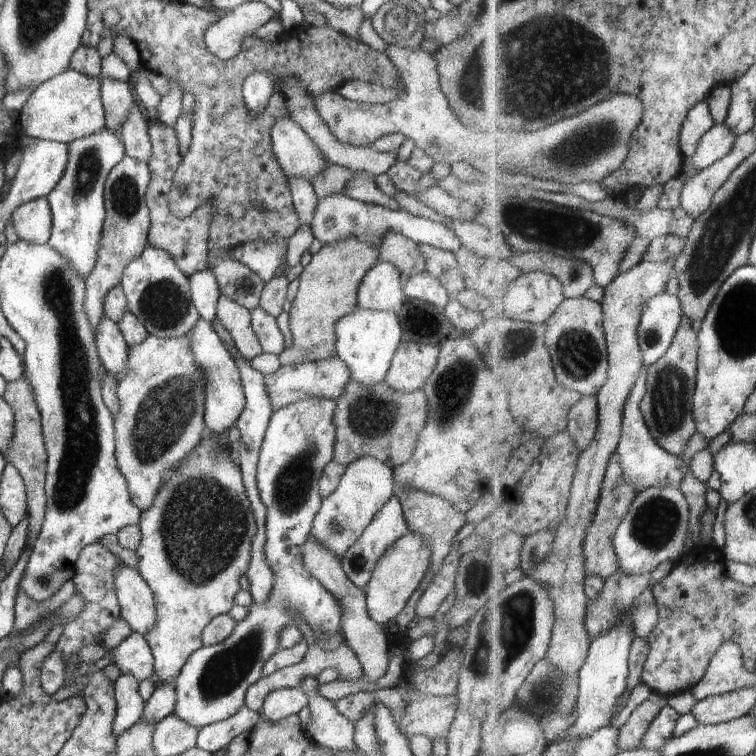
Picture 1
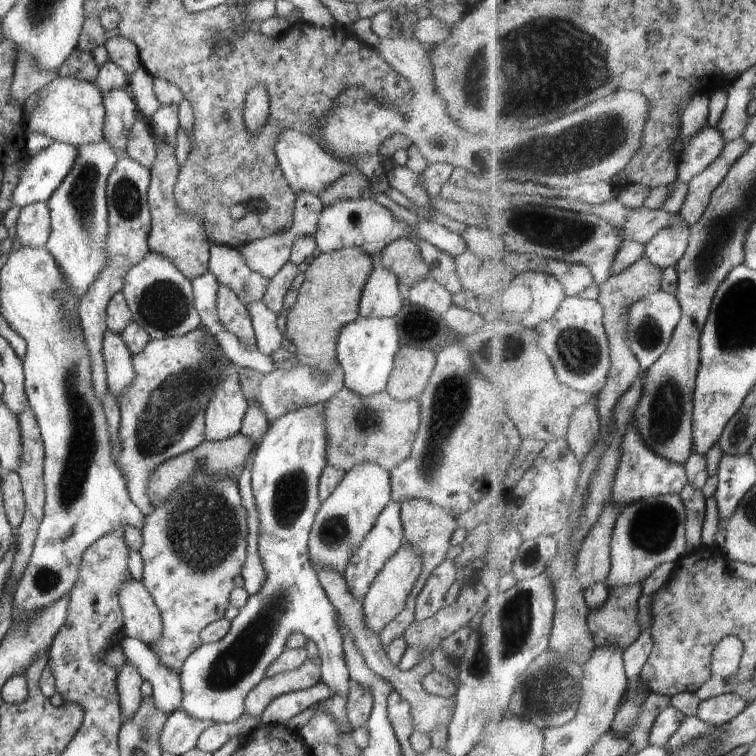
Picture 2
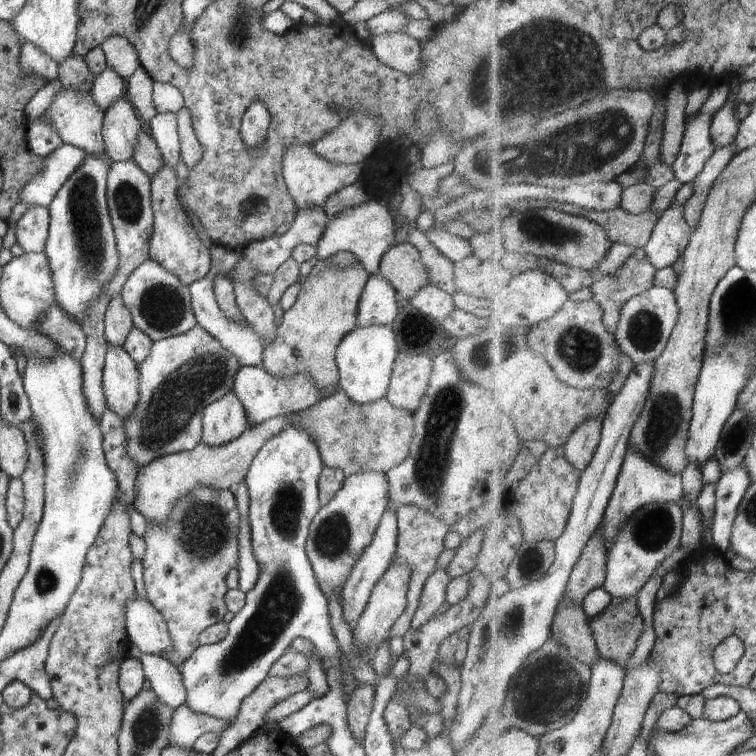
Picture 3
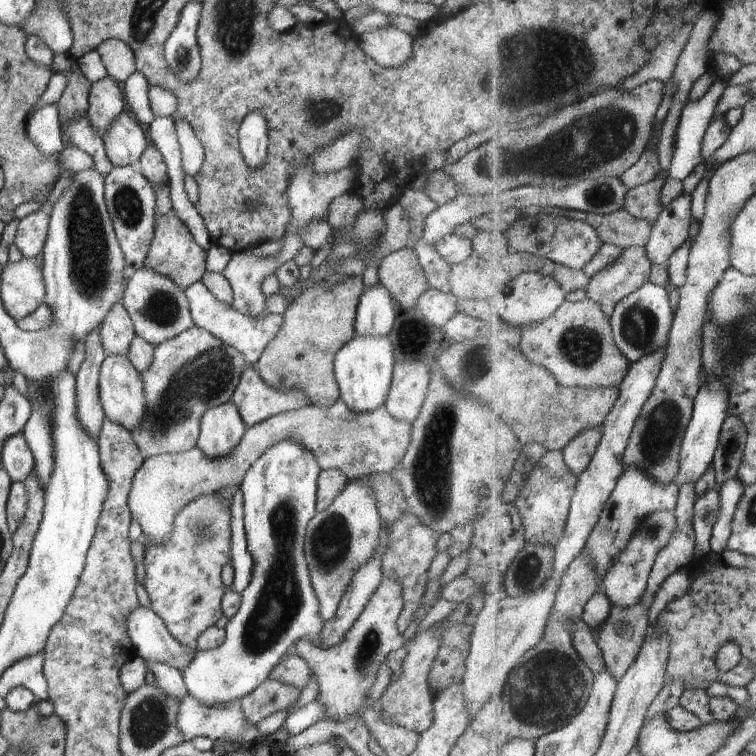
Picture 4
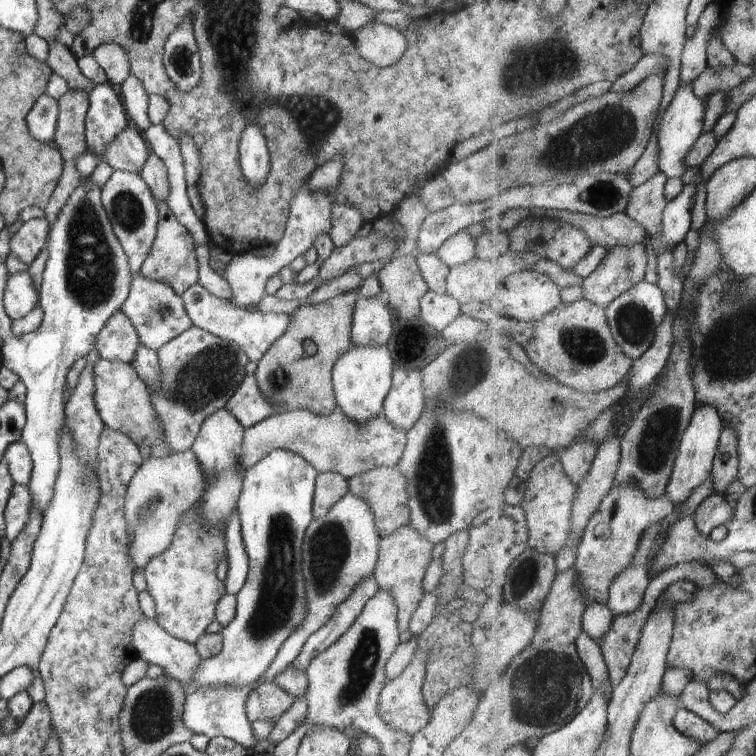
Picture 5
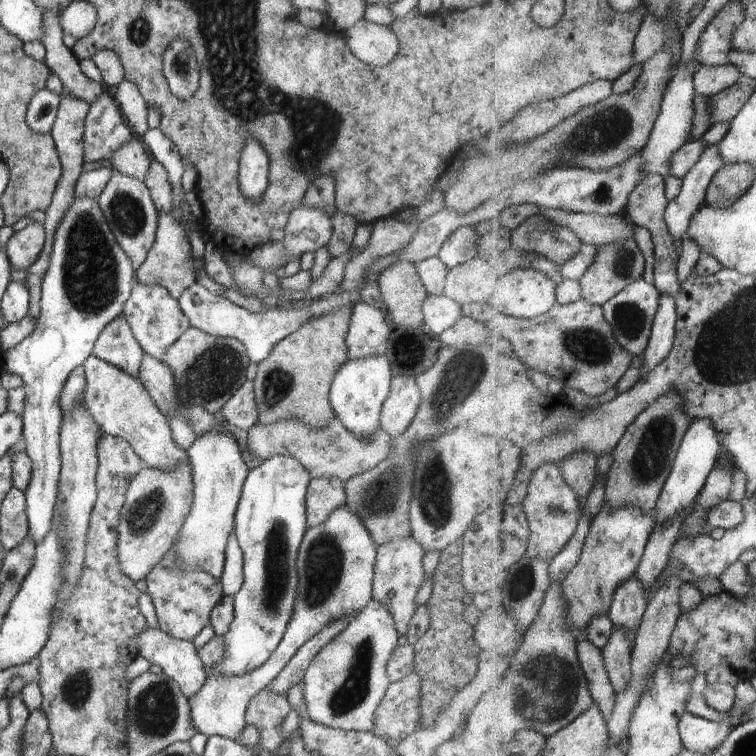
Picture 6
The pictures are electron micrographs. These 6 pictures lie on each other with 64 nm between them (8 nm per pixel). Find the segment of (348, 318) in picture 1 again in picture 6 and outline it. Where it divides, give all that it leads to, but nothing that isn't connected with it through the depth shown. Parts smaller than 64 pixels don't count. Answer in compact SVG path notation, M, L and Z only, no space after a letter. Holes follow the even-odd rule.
M385 354L357 361L347 360L334 375L329 388L329 403L334 416L357 439L368 441L375 434L392 379L391 368Z

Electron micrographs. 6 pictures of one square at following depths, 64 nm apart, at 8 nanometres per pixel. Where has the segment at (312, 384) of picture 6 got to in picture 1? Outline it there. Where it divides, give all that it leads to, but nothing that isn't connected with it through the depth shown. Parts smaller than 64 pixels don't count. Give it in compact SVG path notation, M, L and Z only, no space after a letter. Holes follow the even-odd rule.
M356 237L333 245L316 246L312 259L300 275L298 293L289 311L292 347L277 355L281 366L318 362L335 355L335 324L342 317L355 312L360 283L378 261L378 247L363 243Z

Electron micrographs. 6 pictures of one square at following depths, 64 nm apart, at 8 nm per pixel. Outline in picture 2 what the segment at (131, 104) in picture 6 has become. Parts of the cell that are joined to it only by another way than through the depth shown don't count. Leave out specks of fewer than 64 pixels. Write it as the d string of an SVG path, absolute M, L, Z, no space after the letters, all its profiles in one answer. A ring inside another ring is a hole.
M143 67L129 77L126 88L135 101L137 111L146 119L161 106L153 88L153 77Z

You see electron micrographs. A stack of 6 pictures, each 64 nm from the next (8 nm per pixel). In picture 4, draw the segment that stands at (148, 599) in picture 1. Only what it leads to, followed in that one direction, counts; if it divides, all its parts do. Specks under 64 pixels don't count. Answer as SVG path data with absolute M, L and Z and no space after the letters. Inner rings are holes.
M139 604L128 616L126 626L137 657L168 664L180 673L192 662L196 651L186 646L182 648L180 642L168 633L162 618L152 608Z

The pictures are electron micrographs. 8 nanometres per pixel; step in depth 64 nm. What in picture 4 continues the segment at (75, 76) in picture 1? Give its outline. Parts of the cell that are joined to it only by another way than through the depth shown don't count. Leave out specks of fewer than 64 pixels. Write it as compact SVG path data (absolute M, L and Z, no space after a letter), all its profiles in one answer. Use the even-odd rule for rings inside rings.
M88 112L82 118L72 120L64 134L68 136L70 144L86 152L92 158L96 170L102 176L108 176L115 168L108 160L102 136L98 136L98 132L94 132L94 128L88 124Z

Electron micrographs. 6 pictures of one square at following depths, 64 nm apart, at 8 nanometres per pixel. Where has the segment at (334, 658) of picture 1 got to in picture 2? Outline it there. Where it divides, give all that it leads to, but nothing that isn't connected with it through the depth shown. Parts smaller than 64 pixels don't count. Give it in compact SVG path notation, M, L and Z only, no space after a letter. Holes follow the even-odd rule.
M321 657L307 658L306 662L296 668L282 674L265 677L258 686L254 686L244 700L244 712L248 716L260 716L264 713L266 706L272 702L272 698L308 689L321 681Z

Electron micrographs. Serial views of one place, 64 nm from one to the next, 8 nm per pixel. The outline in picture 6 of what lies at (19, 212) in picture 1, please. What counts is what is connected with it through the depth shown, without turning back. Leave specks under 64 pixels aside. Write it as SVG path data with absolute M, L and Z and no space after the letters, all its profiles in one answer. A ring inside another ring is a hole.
M34 221L22 230L15 231L7 242L7 255L11 265L18 269L31 267L37 261L45 243L42 223Z

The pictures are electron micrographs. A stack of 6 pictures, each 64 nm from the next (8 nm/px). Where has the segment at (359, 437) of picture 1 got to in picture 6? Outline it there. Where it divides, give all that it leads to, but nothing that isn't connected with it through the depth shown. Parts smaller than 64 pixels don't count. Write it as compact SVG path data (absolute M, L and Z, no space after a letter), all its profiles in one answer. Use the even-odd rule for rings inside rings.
M336 417L323 429L311 429L296 418L263 427L254 425L247 430L247 445L253 455L263 459L286 455L299 460L312 479L336 477L343 482L374 468L384 460L388 456L393 438L379 426L368 441L357 439ZM189 462L172 471L144 467L128 485L125 503L120 509L120 527L117 528L117 563L120 572L135 583L144 581L152 568L171 550L192 503L193 482Z

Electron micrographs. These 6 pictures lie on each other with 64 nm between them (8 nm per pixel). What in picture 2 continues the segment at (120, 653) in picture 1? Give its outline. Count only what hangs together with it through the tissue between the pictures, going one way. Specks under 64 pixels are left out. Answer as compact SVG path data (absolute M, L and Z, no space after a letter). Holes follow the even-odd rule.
M124 637L120 650L123 652L125 664L132 664L143 680L152 684L154 708L168 715L179 710L182 702L179 674L162 666L151 647L140 642L138 638Z

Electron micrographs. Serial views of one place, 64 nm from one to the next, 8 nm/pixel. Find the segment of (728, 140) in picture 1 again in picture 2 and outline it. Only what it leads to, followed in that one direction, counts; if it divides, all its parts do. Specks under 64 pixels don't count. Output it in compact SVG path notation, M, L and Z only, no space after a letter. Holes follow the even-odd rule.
M710 125L702 128L692 138L692 142L686 144L685 150L679 157L679 180L684 183L692 182L722 156L726 146L728 146L728 138L719 127Z

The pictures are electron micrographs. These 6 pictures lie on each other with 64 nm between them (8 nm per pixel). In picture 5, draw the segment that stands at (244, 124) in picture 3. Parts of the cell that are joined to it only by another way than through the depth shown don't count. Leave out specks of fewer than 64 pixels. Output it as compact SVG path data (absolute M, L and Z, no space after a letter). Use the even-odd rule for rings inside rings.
M250 122L242 130L238 150L244 180L250 186L262 184L262 180L268 176L270 159L267 140L260 130L260 124Z

